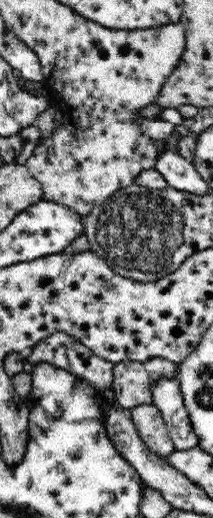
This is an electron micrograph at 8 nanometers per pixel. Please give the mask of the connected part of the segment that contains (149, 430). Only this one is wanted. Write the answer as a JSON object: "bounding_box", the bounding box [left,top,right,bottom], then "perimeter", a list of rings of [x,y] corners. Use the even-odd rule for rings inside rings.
{"bounding_box":[130,404,175,458],"perimeter":[[[141,404],[130,410],[132,422],[136,425],[142,441],[150,450],[163,458],[175,451],[174,443],[161,412],[156,405]]]}

